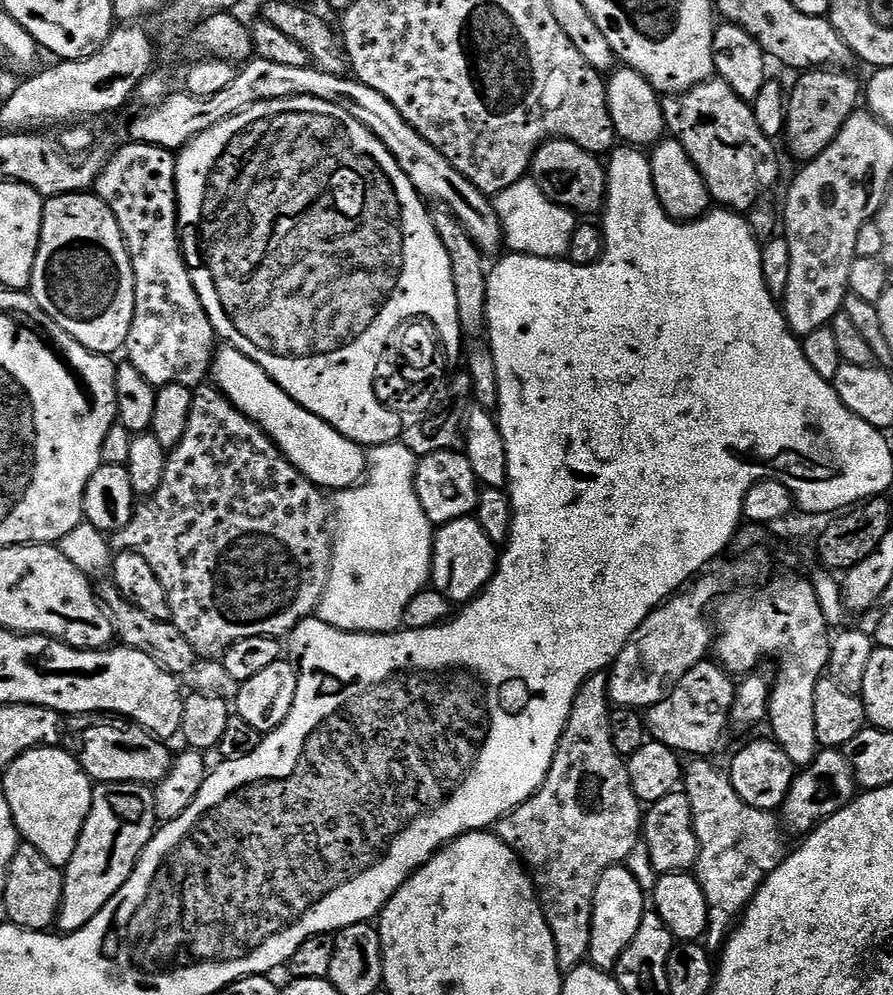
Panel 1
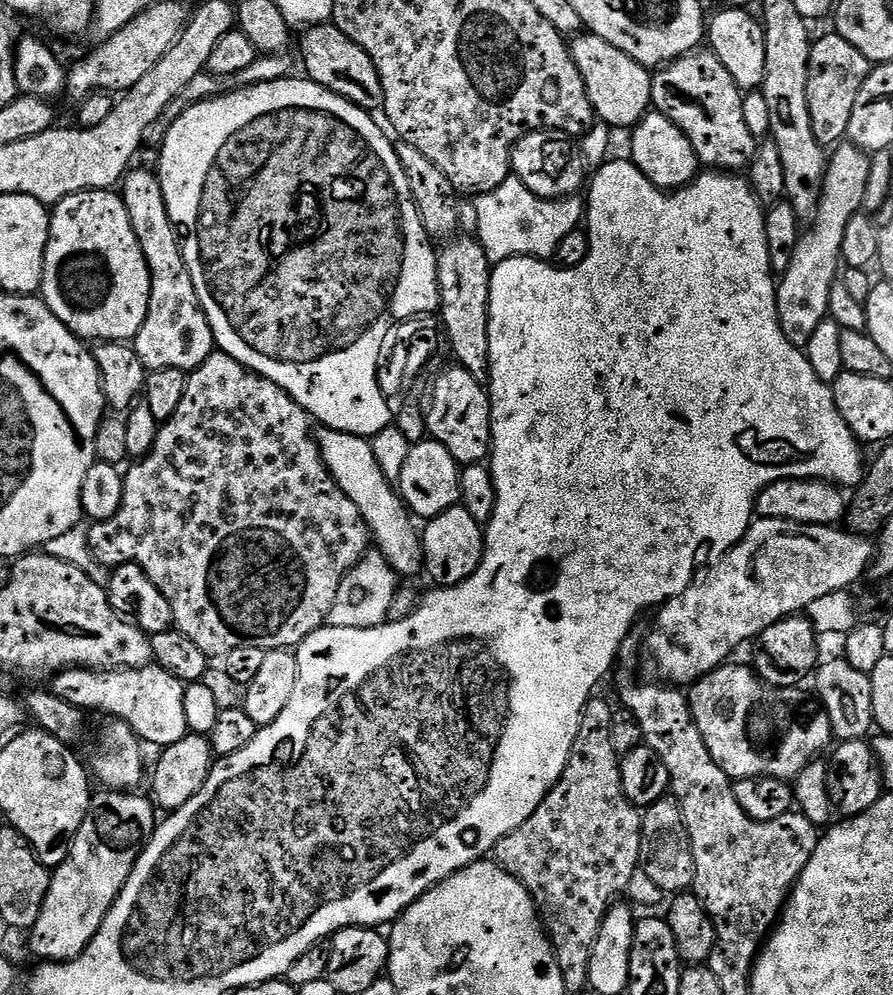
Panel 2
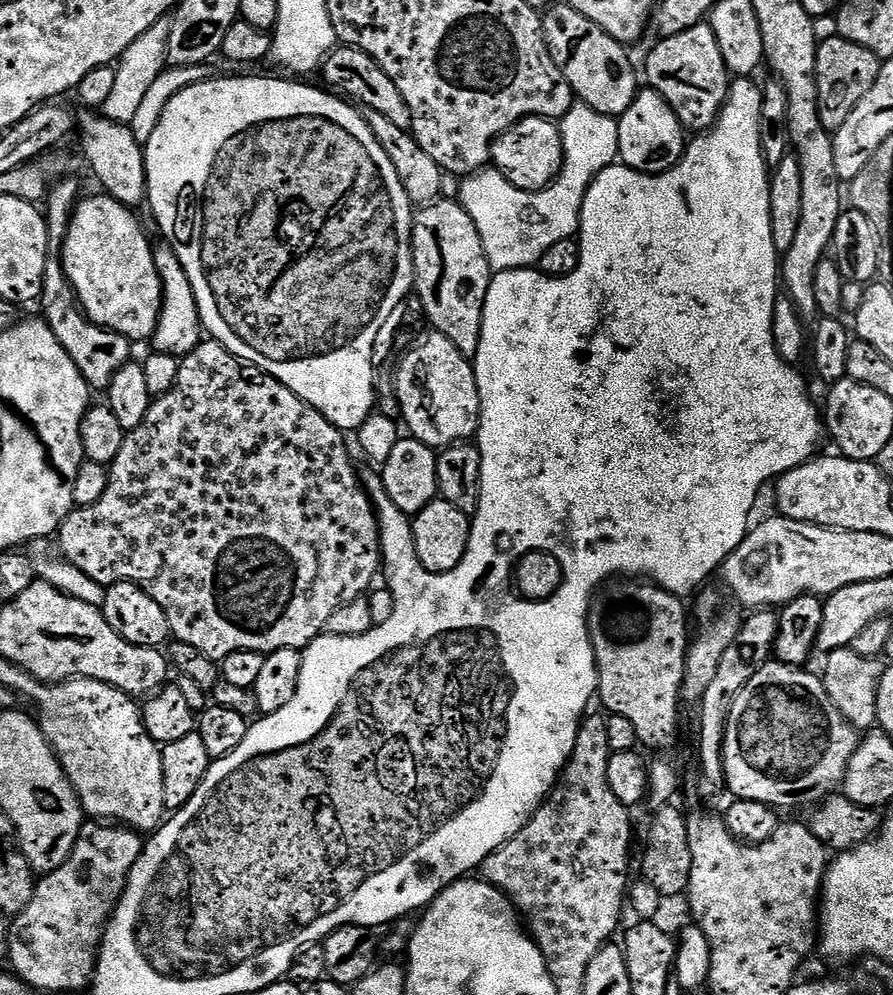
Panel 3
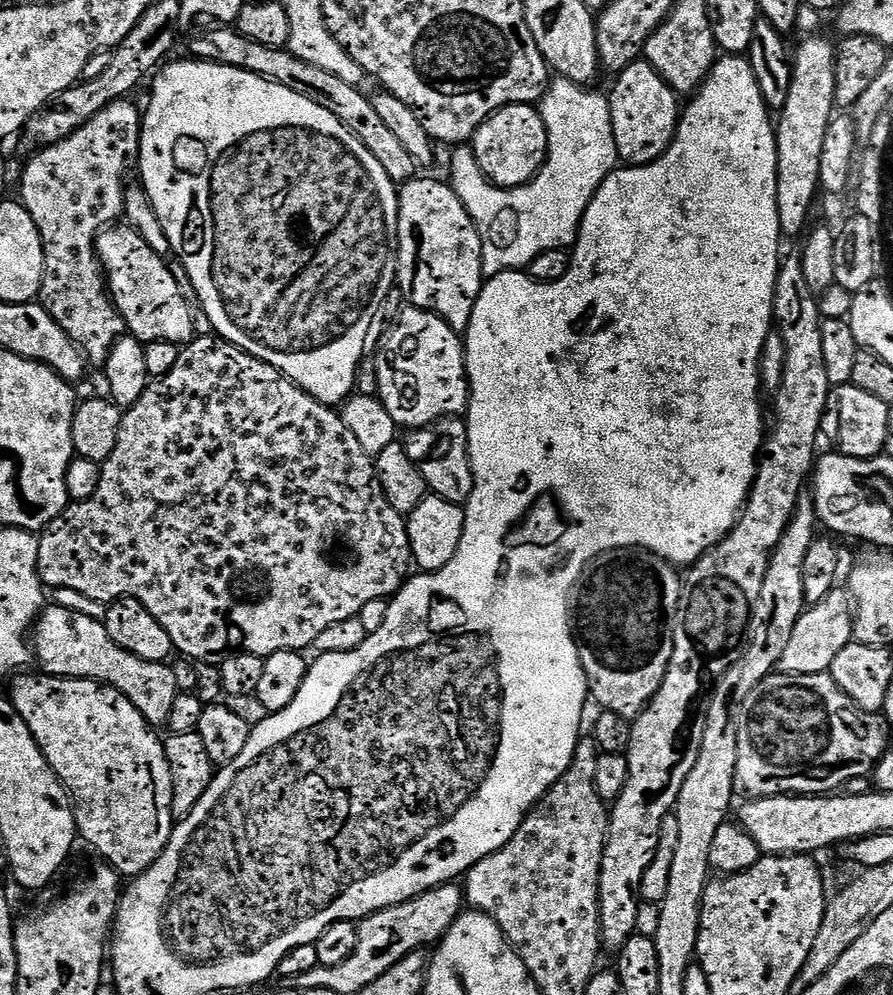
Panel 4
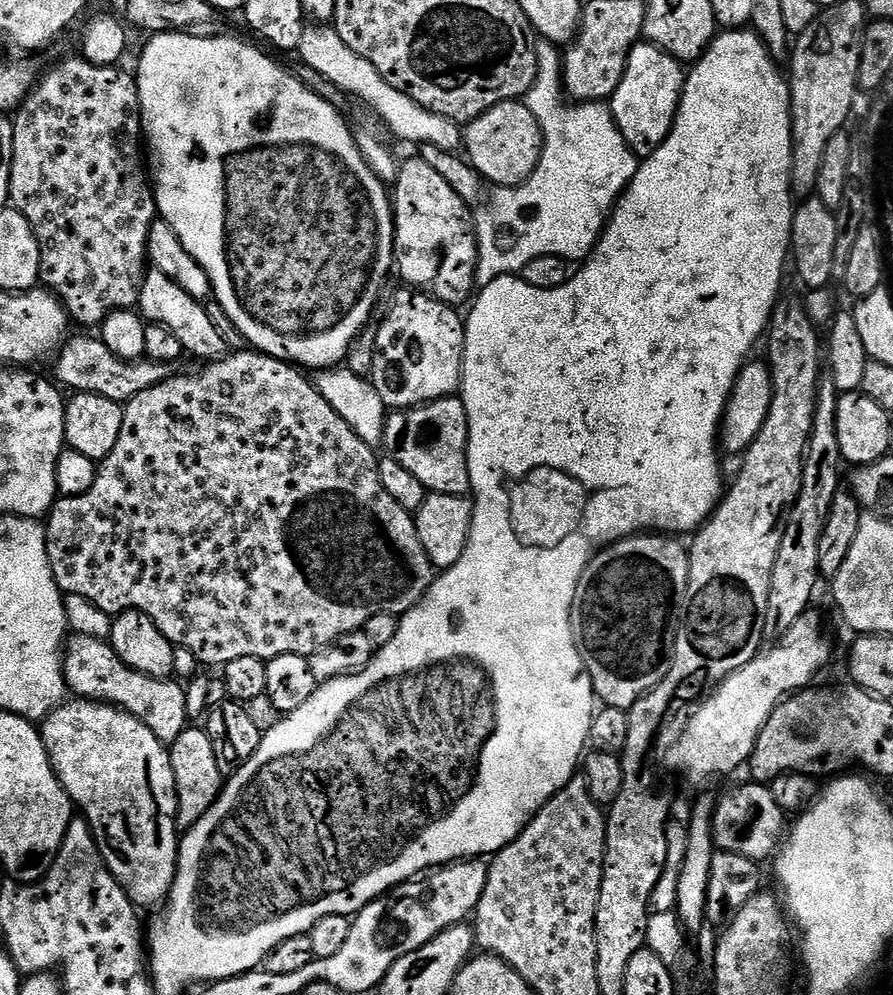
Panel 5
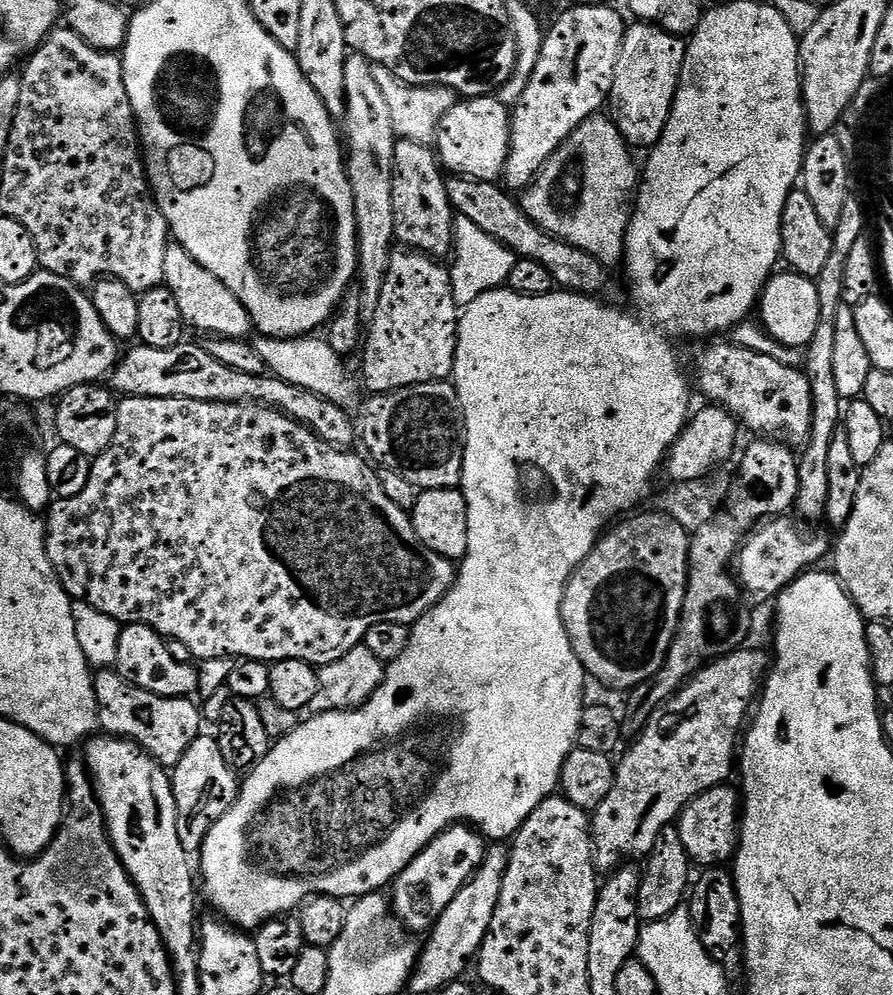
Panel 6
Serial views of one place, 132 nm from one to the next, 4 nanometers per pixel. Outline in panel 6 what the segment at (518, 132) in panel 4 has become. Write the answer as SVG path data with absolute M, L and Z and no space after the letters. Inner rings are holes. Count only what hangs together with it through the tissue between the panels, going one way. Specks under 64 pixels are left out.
M489 94L460 98L453 108L446 110L436 131L434 151L449 173L493 182L503 177L506 158L510 154L512 113L509 105L504 105L498 97Z

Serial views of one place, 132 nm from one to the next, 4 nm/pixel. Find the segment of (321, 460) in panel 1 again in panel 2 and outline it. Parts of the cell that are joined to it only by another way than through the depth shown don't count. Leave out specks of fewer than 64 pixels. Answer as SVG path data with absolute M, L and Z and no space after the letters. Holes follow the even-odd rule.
M325 427L319 429L318 439L320 441L320 453L330 470L330 474L334 478L334 482L338 482L338 486L342 486L342 490L350 498L350 502L354 502L354 506L358 506L362 518L368 523L368 531L380 555L387 558L388 565L401 577L412 576L419 568L421 571L421 537L419 535L412 536L411 522L413 523L413 521L410 519L408 508L404 505L403 500L401 500L400 493L394 487L393 481L386 478L386 474L374 454L371 443L365 437L346 434L345 432Z

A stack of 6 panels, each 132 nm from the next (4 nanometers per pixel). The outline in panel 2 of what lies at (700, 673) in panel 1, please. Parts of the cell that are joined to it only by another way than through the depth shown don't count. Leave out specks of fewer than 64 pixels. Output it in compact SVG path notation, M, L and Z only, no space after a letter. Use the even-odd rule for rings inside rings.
M725 662L720 667L714 669L710 674L706 674L695 684L691 685L690 691L687 693L688 705L692 711L694 722L698 726L698 730L702 734L702 742L706 742L706 750L710 750L710 758L714 758L714 762L718 762L718 766L722 766L725 774L731 778L733 782L738 780L749 780L750 778L758 778L765 776L766 778L774 778L775 780L795 781L798 774L802 774L802 770L806 770L806 766L812 760L819 760L833 747L834 737L832 727L830 726L830 714L826 714L826 710L820 705L819 699L815 695L804 693L803 687L799 688L775 688L761 681L751 667L748 668L744 664L732 664L733 662Z

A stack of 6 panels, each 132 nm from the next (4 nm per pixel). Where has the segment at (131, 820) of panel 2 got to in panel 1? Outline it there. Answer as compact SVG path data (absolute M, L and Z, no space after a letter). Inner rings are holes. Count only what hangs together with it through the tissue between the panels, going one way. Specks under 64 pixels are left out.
M110 782L92 789L90 814L82 826L74 858L63 865L64 894L55 927L67 934L82 930L130 878L145 846L152 841L158 821L154 810L155 791L147 784Z

